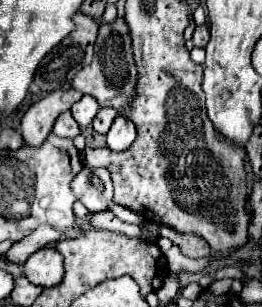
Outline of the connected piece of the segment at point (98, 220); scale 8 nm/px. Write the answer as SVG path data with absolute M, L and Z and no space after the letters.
M101 212L101 214L91 214L89 218L89 228L95 228L95 230L113 230L117 234L129 234L131 238L145 238L145 240L151 240L151 242L157 242L157 238L149 236L147 232L143 232L141 226L135 226L135 224L127 224L127 222L121 222L113 212Z

